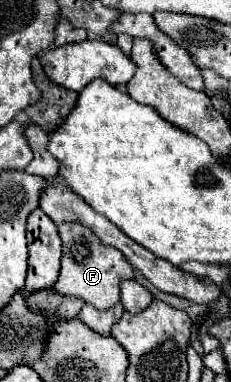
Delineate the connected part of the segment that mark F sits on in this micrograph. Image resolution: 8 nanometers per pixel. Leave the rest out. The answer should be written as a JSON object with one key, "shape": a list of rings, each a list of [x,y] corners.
{"shape":[[[65,223],[59,227],[59,237],[63,241],[63,257],[61,257],[61,273],[53,291],[59,295],[77,297],[99,311],[107,311],[119,303],[119,285],[125,279],[133,279],[133,267],[125,263],[121,251],[113,251],[113,247],[101,247],[97,239],[93,239],[93,231],[87,227],[77,227],[77,223]]]}

